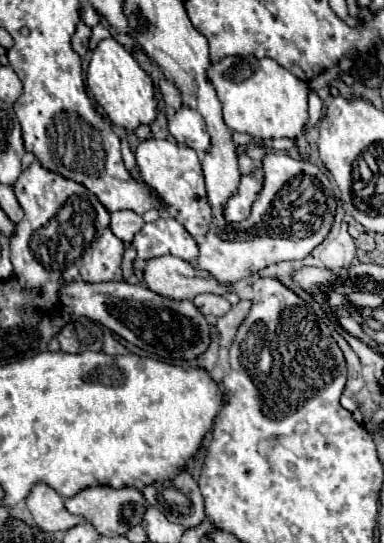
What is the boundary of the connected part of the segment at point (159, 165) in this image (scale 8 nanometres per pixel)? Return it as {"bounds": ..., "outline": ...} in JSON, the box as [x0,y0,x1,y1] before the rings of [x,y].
{"bounds":[136,139,212,237],"outline":[[[146,139],[136,149],[136,163],[140,169],[140,179],[162,197],[168,205],[168,213],[178,219],[178,223],[184,225],[192,237],[206,235],[212,221],[212,207],[206,197],[204,175],[196,151],[168,139]]]}

